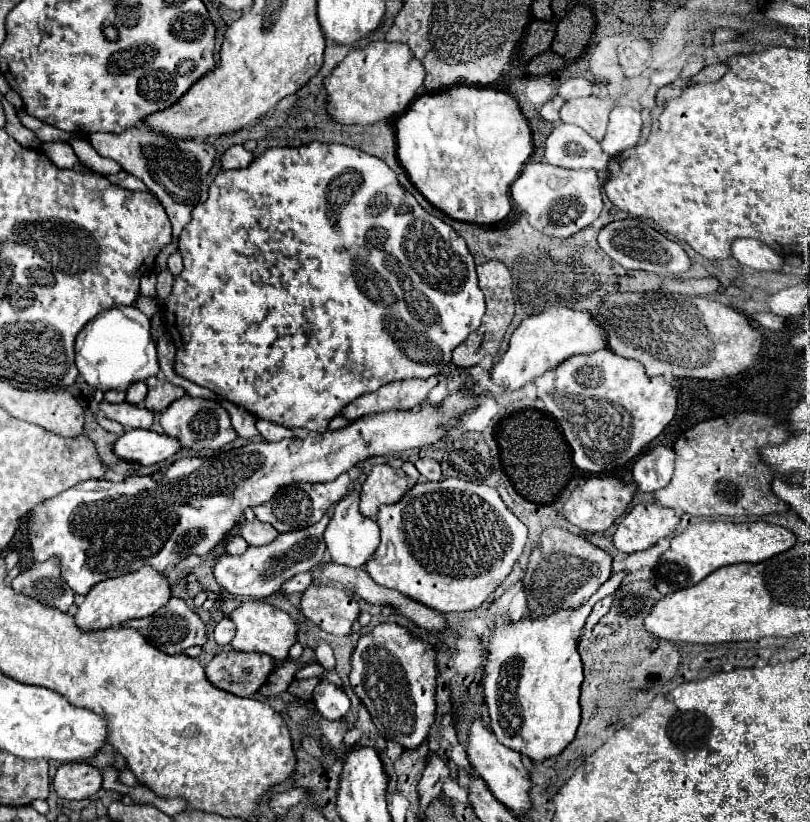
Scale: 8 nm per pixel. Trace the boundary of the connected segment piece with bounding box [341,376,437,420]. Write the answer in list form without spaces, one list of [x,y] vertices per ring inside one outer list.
[[[431,376],[427,380],[413,378],[403,382],[391,382],[377,392],[355,398],[341,410],[341,416],[347,420],[357,420],[385,410],[417,410],[435,384],[437,376]]]

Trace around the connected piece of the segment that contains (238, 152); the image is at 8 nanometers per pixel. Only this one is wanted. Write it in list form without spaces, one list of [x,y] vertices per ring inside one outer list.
[[[233,146],[225,150],[221,156],[221,170],[233,170],[233,168],[245,168],[253,160],[253,154],[247,152],[243,146]]]

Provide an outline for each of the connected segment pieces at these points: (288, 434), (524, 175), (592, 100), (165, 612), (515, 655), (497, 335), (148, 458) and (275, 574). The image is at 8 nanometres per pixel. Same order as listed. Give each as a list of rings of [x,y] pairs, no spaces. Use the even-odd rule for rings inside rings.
[[[257,420],[257,430],[267,442],[279,442],[283,438],[293,438],[291,430],[281,428],[277,424],[271,424],[271,422],[265,422],[265,420]]]
[[[527,162],[511,186],[511,198],[539,232],[567,238],[597,220],[601,212],[601,180],[597,174],[597,170],[571,170],[543,162]]]
[[[585,96],[585,98],[567,100],[561,106],[559,116],[561,116],[561,122],[577,124],[595,140],[601,140],[607,128],[607,116],[611,112],[611,104],[615,102],[617,100],[613,96],[607,96],[607,98]]]
[[[171,598],[163,608],[159,608],[155,614],[147,616],[147,618],[141,618],[141,620],[129,620],[127,624],[123,624],[127,628],[135,628],[137,632],[141,632],[141,636],[151,644],[155,646],[157,650],[165,652],[165,654],[181,654],[183,650],[187,650],[189,646],[203,646],[207,642],[207,628],[205,624],[201,622],[201,618],[191,612],[187,608],[187,604],[179,598]]]
[[[593,594],[579,610],[569,608],[551,616],[509,622],[495,620],[491,628],[481,680],[491,728],[501,744],[531,760],[557,756],[575,738],[581,718],[579,686],[583,682],[577,642],[597,600],[601,600],[601,594]]]
[[[491,260],[491,262],[485,262],[481,266],[477,266],[477,274],[479,274],[479,286],[485,294],[485,302],[487,302],[487,312],[483,316],[483,324],[479,326],[479,330],[475,330],[459,348],[455,348],[453,352],[453,362],[459,366],[459,368],[469,368],[469,366],[475,366],[483,360],[483,356],[491,354],[495,356],[497,350],[499,350],[499,344],[505,336],[505,330],[509,326],[509,322],[513,320],[513,314],[515,314],[515,298],[513,298],[513,278],[507,270],[507,266],[499,260]]]
[[[127,430],[117,438],[113,450],[121,460],[151,466],[165,462],[167,458],[177,454],[181,450],[181,444],[175,438],[157,434],[153,430]]]
[[[323,514],[323,518],[317,524],[309,526],[305,530],[279,534],[275,538],[275,542],[271,542],[267,546],[259,546],[259,548],[249,546],[243,556],[223,554],[213,568],[215,580],[219,582],[221,588],[225,588],[231,594],[241,594],[241,596],[263,600],[269,594],[275,594],[279,590],[279,586],[285,580],[289,580],[293,574],[307,572],[323,560],[323,552],[325,552],[323,530],[327,528],[327,524],[329,524],[329,516]]]

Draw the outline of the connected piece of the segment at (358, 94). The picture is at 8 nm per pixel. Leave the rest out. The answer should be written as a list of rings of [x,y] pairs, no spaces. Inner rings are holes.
[[[373,40],[365,48],[351,50],[341,64],[325,78],[329,94],[329,114],[341,124],[375,124],[379,120],[403,114],[423,86],[425,68],[411,56],[405,44]]]

